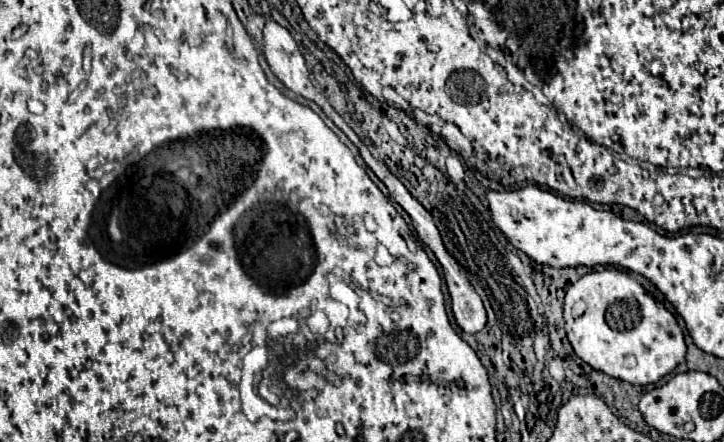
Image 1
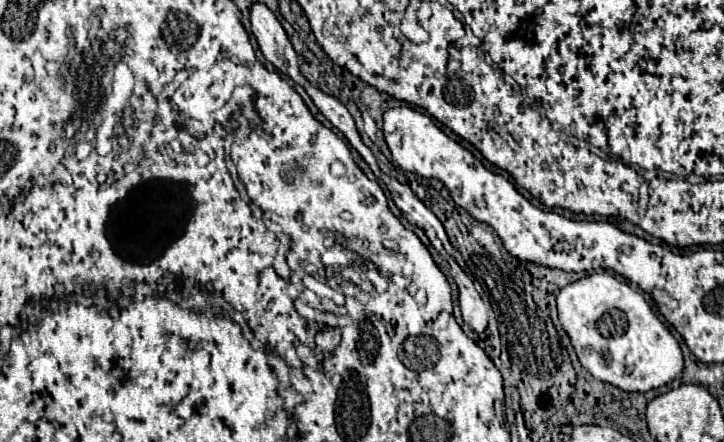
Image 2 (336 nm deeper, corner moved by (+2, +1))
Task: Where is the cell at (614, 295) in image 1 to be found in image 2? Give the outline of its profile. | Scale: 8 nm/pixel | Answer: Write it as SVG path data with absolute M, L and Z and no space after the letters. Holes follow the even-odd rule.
M606 271L586 275L580 281L562 287L558 293L558 317L560 317L560 325L564 327L564 331L572 341L572 347L582 367L586 367L586 371L592 377L604 383L610 383L622 391L646 393L650 389L658 389L670 383L682 373L684 359L678 341L672 337L666 325L654 315L654 311L638 291L630 289L624 281L618 281Z

